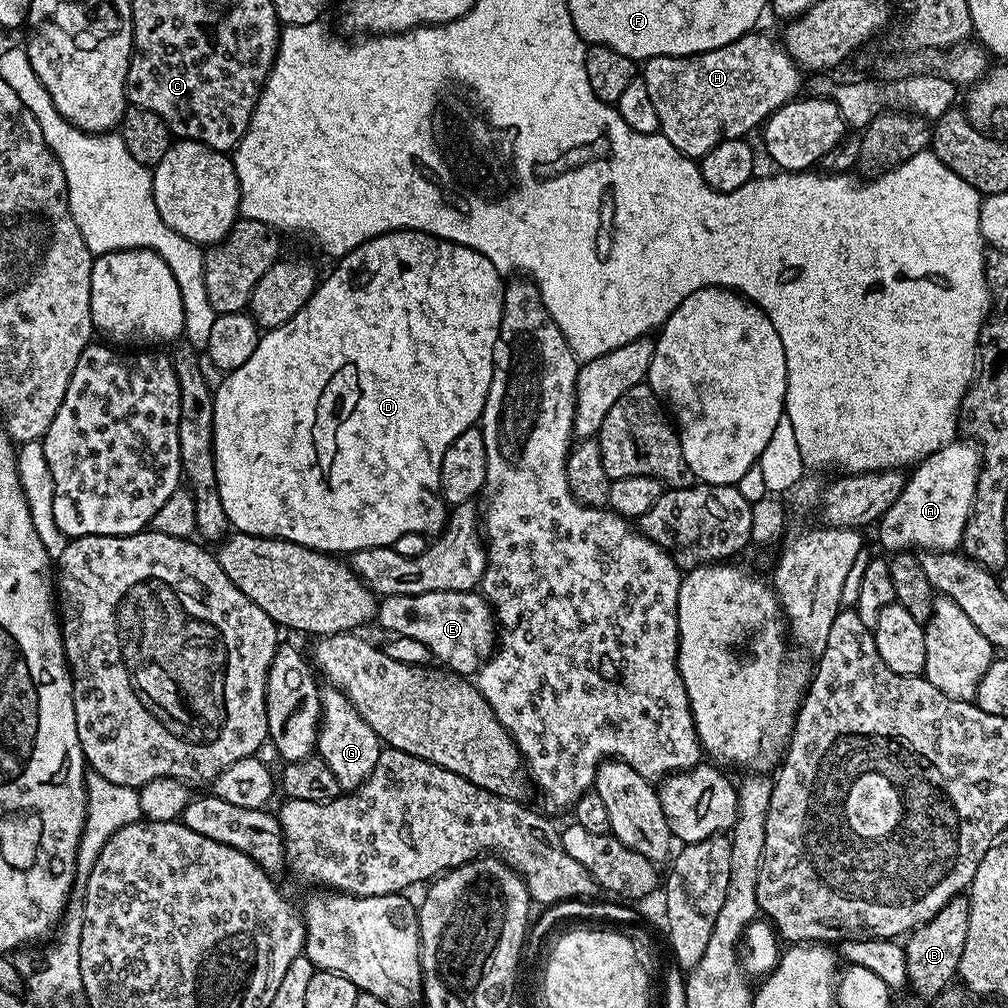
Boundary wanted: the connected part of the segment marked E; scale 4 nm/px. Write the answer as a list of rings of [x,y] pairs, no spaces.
[[[476,590],[386,596],[379,601],[374,620],[386,631],[429,648],[445,669],[465,678],[479,672],[498,647],[496,617],[488,601]]]

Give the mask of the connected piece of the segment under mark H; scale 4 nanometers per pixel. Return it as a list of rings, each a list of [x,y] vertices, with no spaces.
[[[756,30],[747,32],[742,38],[730,42],[718,50],[700,52],[697,56],[655,56],[654,58],[643,61],[642,79],[646,82],[646,90],[654,102],[654,110],[658,114],[658,122],[660,123],[659,133],[667,138],[682,155],[699,158],[705,156],[710,150],[714,150],[714,146],[718,146],[724,140],[739,140],[747,137],[749,135],[747,132],[750,131],[751,128],[759,129],[771,112],[777,112],[779,108],[785,107],[789,102],[797,99],[798,93],[802,88],[802,69],[800,65],[793,62],[790,58],[790,54],[784,48],[783,43],[776,41],[775,44],[770,37],[759,36],[758,33],[759,31]]]

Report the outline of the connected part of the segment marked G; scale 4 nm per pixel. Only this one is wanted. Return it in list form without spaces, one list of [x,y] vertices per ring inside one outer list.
[[[325,687],[320,694],[320,733],[316,735],[316,752],[330,766],[338,786],[342,790],[355,790],[366,782],[374,770],[382,751],[380,737],[370,730],[366,718],[354,710],[354,706],[339,688]]]

